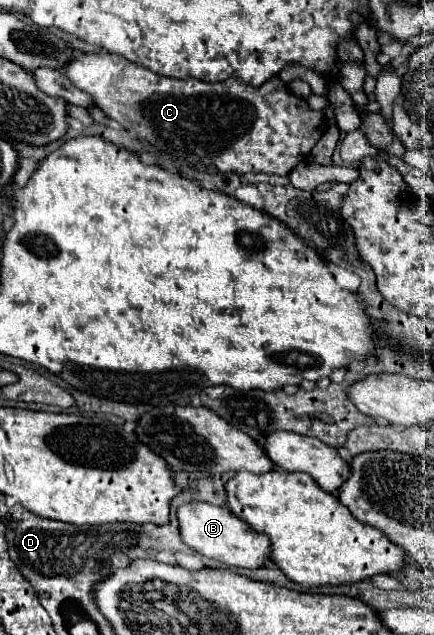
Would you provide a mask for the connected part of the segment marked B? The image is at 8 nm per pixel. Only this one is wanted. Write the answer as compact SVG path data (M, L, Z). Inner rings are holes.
M191 502L179 508L177 512L179 518L179 528L181 528L181 538L187 546L197 550L199 554L219 560L227 566L237 566L237 568L261 568L265 562L269 562L269 536L267 534L257 534L247 522L237 518L229 508L213 506L207 502Z

